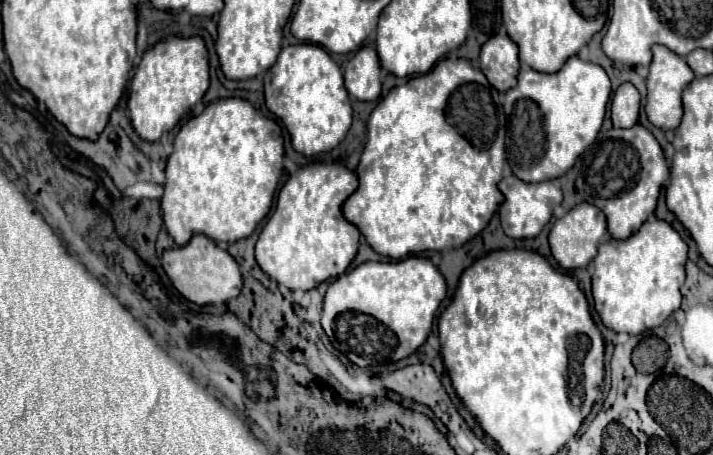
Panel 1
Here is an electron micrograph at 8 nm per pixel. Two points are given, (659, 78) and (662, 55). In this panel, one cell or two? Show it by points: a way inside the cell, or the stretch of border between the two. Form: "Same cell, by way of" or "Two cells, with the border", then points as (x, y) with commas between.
Same cell, by way of (669, 59)

